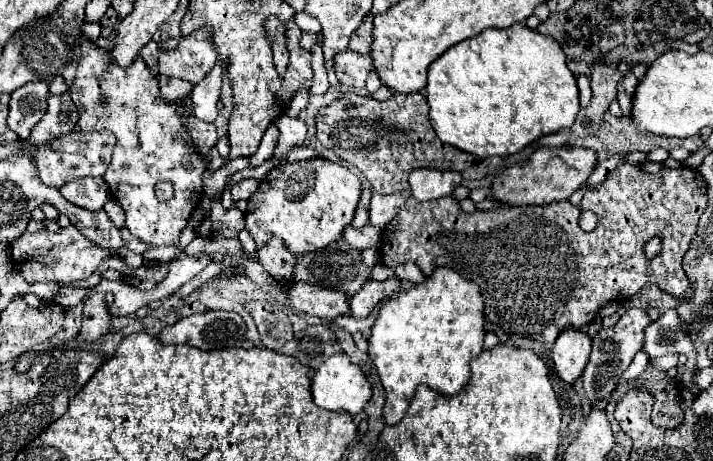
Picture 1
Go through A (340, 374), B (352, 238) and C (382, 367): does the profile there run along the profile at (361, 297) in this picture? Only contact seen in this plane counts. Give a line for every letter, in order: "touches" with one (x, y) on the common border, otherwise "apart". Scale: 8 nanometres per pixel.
A: apart
B: apart
C: touches (389, 295)

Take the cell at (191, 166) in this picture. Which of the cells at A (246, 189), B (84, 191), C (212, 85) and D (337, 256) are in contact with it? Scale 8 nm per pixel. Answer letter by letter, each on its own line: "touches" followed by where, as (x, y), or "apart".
A: apart
B: touches (106, 185)
C: touches (193, 105)
D: apart

